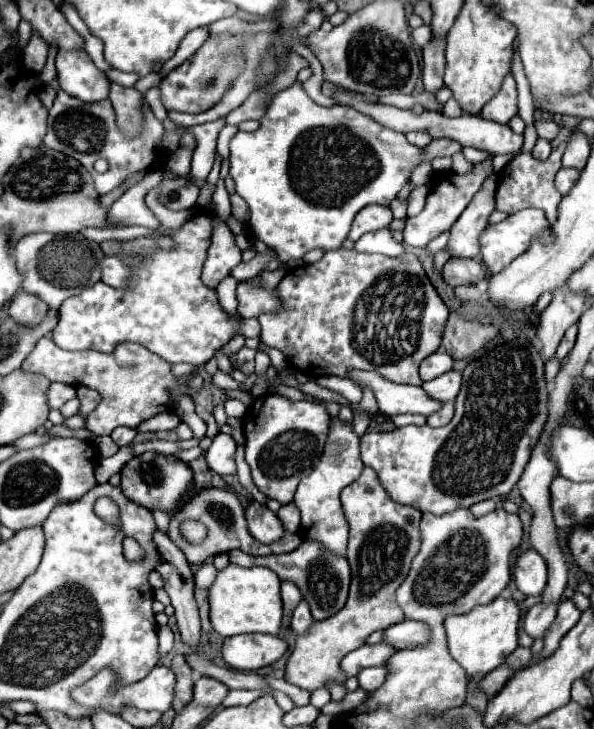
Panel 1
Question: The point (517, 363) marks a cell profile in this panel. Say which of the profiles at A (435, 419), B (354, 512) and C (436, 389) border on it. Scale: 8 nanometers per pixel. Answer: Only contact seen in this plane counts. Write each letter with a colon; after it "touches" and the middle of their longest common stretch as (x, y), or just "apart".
A: touches (448, 422)
B: touches (388, 494)
C: touches (460, 386)

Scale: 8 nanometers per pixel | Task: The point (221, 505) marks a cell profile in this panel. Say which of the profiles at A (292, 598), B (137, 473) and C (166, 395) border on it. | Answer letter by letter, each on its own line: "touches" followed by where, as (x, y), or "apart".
A: apart
B: touches (179, 508)
C: apart

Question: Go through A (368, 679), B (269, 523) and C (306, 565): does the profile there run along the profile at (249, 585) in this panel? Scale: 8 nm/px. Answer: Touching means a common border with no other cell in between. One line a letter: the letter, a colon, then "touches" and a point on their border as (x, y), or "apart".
A: apart
B: apart
C: touches (259, 566)

